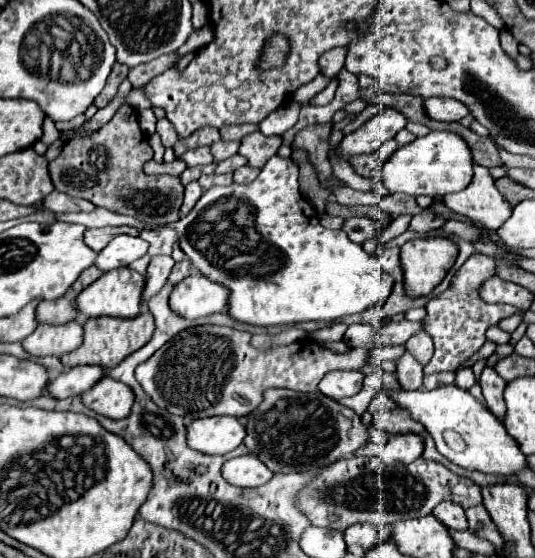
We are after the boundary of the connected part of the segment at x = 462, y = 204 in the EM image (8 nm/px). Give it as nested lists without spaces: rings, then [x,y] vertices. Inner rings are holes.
[[[474,165],[472,183],[458,193],[446,195],[444,203],[454,213],[462,213],[488,229],[498,229],[512,213],[512,205],[506,203],[492,175],[482,165]]]

